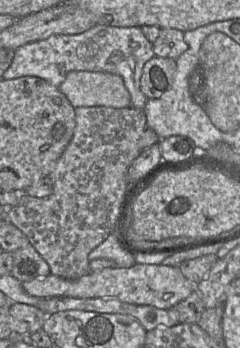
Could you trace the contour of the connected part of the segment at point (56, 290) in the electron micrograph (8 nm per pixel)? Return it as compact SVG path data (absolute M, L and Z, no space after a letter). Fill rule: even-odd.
M136 263L129 268L104 268L78 279L65 279L49 274L44 278L22 283L28 294L39 298L116 298L124 303L153 306L164 310L173 308L194 291L194 285L183 276L178 267L144 263Z

